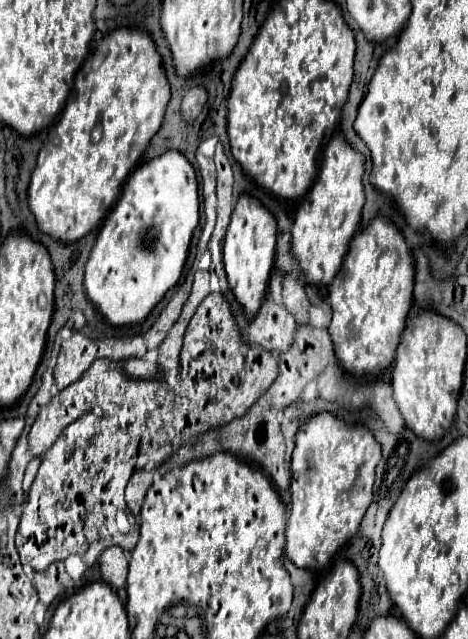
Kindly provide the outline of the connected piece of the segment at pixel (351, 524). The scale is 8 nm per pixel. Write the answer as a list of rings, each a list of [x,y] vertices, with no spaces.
[[[330,411],[314,413],[302,421],[296,433],[296,447],[292,453],[292,503],[286,525],[286,557],[302,569],[326,569],[334,561],[340,547],[358,531],[360,521],[372,501],[372,485],[374,473],[378,465],[378,457],[382,449],[378,449],[376,437],[362,423],[346,423]]]

